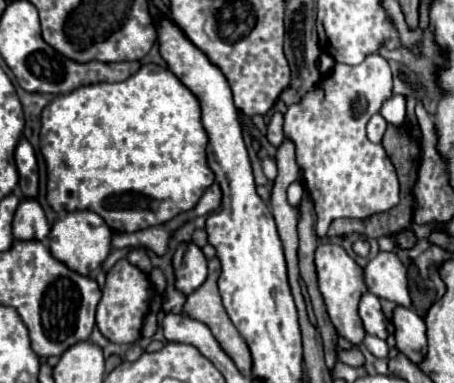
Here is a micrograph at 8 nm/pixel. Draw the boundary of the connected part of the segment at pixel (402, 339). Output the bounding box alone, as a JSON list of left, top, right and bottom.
[395,307,427,365]

